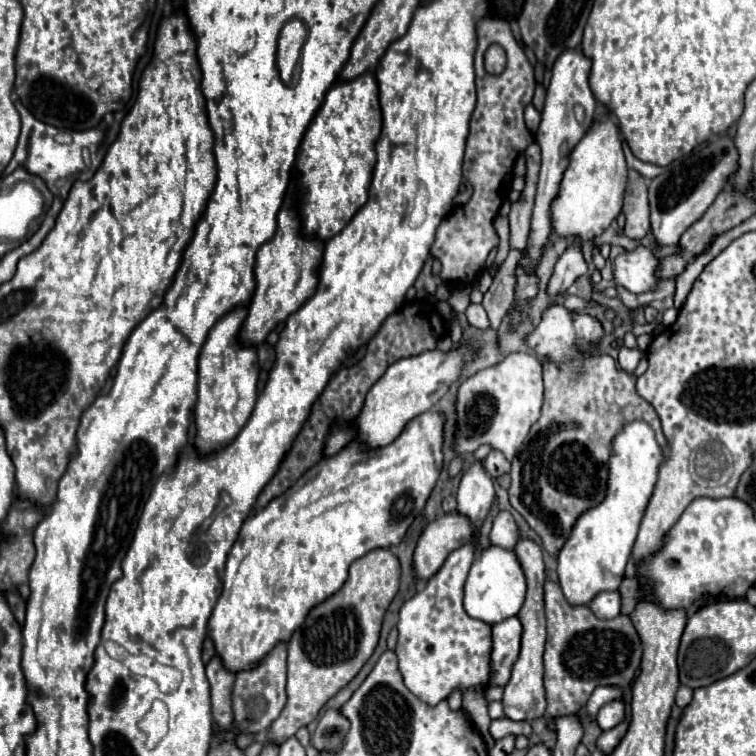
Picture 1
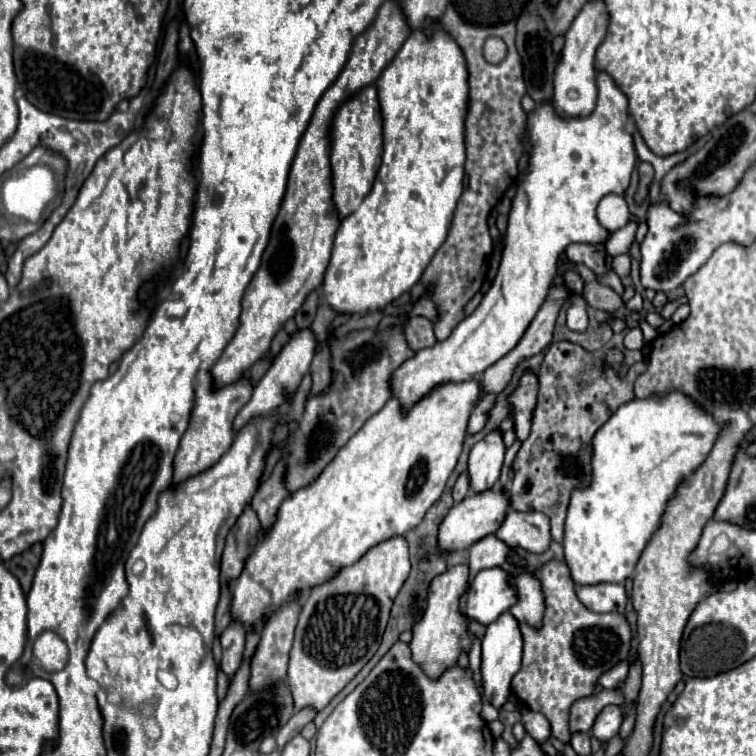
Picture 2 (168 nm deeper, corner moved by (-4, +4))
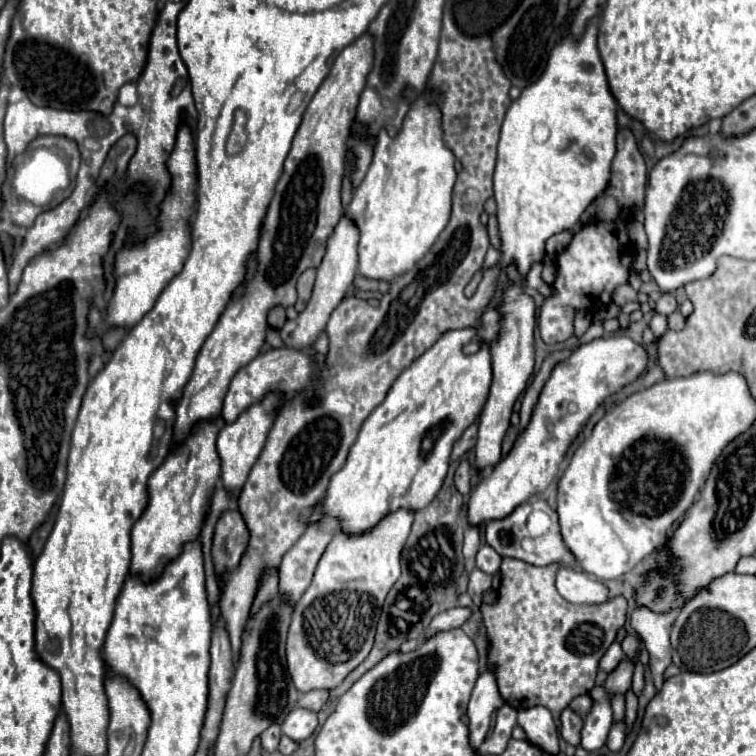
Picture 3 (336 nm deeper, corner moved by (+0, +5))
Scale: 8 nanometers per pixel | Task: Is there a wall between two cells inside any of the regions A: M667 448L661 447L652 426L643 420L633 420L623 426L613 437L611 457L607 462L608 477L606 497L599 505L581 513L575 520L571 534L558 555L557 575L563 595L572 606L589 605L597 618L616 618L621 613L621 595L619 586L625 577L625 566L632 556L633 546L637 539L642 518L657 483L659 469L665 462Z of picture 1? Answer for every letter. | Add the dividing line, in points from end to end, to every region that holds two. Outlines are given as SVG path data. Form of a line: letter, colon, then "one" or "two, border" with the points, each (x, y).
A: two, border (617, 591), (606, 590), (599, 592), (587, 604)

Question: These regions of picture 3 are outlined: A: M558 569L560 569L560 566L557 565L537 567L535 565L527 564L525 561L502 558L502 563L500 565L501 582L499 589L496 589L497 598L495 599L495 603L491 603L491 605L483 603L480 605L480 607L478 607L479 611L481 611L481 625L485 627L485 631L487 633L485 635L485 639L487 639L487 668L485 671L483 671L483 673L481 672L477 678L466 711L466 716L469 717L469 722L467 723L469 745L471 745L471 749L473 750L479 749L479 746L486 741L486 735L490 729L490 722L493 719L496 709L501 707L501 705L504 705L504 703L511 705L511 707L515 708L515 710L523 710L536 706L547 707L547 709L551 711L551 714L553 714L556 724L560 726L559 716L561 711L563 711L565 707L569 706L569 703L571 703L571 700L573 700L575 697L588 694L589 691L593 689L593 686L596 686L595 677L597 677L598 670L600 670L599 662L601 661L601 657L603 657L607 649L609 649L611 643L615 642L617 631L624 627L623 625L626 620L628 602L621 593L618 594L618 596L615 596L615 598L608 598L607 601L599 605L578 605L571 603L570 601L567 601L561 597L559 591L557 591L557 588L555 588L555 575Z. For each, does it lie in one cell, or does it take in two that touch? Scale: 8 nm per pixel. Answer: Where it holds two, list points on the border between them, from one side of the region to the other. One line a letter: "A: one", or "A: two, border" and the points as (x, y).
A: two, border (487, 668), (489, 667), (492, 670), (498, 694), (504, 702)

